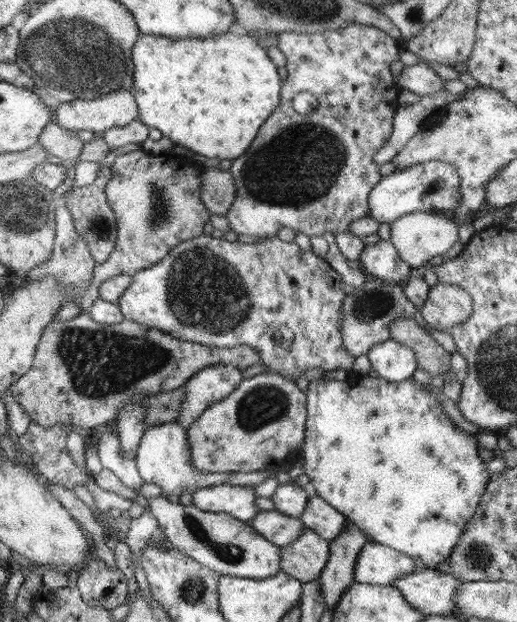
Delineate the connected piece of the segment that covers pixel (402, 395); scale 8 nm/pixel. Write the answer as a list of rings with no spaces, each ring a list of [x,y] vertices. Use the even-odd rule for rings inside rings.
[[[373,378],[373,390],[367,386],[367,390],[359,388],[359,382],[339,382],[339,380],[323,379],[309,383],[303,383],[306,394],[307,420],[304,433],[304,444],[302,447],[304,466],[303,472],[307,474],[315,486],[316,494],[325,502],[328,502],[337,511],[344,514],[350,522],[353,522],[371,541],[389,546],[397,552],[405,553],[407,556],[420,561],[425,568],[435,569],[437,564],[443,564],[449,554],[453,552],[455,544],[459,542],[461,532],[465,532],[466,523],[473,518],[477,504],[491,480],[491,473],[487,470],[487,463],[479,457],[479,444],[476,434],[466,433],[451,420],[451,417],[443,410],[441,401],[437,395],[433,395],[423,384],[408,379],[401,382],[389,382],[383,378]]]

